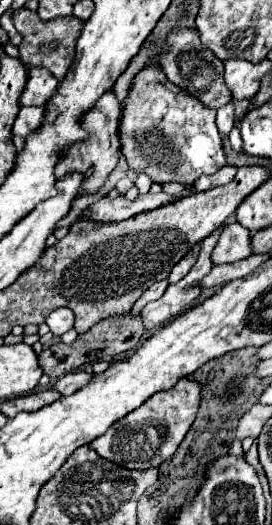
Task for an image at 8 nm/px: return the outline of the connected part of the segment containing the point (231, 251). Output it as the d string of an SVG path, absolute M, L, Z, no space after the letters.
M227 224L213 254L211 254L211 262L213 264L229 264L229 262L237 262L243 260L247 256L251 256L251 244L249 244L249 232L241 226L241 224Z

